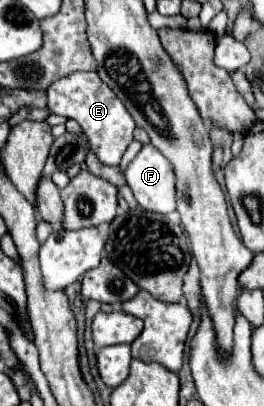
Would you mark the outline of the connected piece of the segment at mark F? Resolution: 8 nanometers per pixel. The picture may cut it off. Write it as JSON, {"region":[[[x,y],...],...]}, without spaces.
{"region":[[[143,145],[125,169],[127,185],[137,203],[155,213],[175,211],[175,175],[171,163],[155,145]]]}

